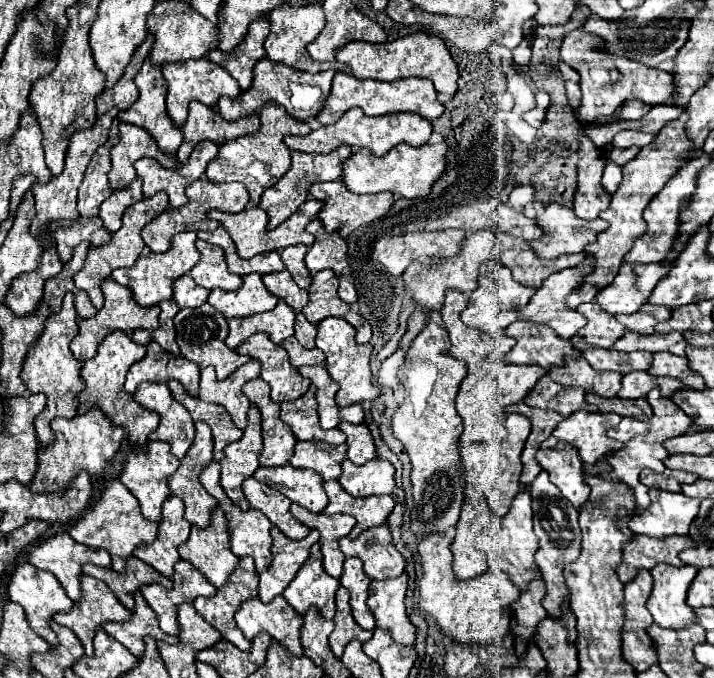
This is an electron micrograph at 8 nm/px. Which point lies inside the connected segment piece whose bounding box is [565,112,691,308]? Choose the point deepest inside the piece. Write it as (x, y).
(644, 176)

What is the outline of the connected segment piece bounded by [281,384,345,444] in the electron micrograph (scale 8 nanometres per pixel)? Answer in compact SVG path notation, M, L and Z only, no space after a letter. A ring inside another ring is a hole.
M311 384L303 398L281 404L281 420L293 430L297 440L325 440L329 444L343 444L345 436L341 430L323 430L319 426L317 406L315 406L317 388Z

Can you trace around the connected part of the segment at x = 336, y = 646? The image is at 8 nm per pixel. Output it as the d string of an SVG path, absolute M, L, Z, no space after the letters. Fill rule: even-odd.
M339 586L337 590L337 612L333 616L333 622L335 622L335 630L329 634L329 646L333 650L335 656L341 656L345 646L351 642L351 640L361 640L361 642L367 642L371 638L371 632L369 630L363 630L355 620L353 620L353 614L351 614L351 606L349 606L349 594L343 586Z

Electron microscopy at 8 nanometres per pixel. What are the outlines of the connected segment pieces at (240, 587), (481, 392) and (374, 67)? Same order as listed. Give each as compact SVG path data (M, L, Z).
M251 556L239 558L239 566L233 570L233 574L231 574L229 580L225 582L225 586L221 586L221 588L217 590L215 596L211 596L211 598L197 596L197 598L193 600L195 610L197 610L211 626L215 626L215 628L221 632L221 636L223 636L225 640L233 642L235 646L239 646L239 650L245 650L245 652L251 648L251 642L249 642L249 640L243 636L243 632L237 628L233 616L235 616L235 612L239 610L241 602L245 602L247 598L251 598L251 596L257 594L257 584L259 584L259 578L257 578L257 576L259 576L259 574L257 574L257 570L255 570L253 558L251 558Z
M447 290L445 294L445 302L443 302L443 310L441 310L441 320L449 332L451 338L451 356L457 360L463 360L469 368L465 382L461 382L461 390L457 394L457 412L463 418L463 434L459 444L473 444L473 442L483 442L483 444L493 444L497 440L495 434L495 424L499 422L495 418L493 406L489 404L489 390L491 390L491 382L495 380L495 372L499 370L499 366L495 364L495 360L489 358L489 340L487 334L475 328L469 328L461 322L461 312L469 306L469 294L463 294L459 290Z
M413 32L409 36L397 38L393 42L383 44L371 44L371 42L347 42L335 52L335 58L341 62L347 62L351 66L353 76L359 76L361 80L373 78L373 80L397 80L397 78L429 78L435 84L437 92L455 94L457 92L457 64L453 62L445 42L439 36L431 36L425 32Z

